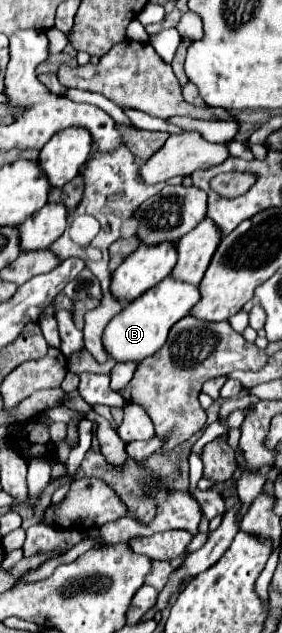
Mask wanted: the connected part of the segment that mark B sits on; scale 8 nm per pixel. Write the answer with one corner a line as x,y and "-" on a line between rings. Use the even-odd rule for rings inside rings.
165,278
157,286
149,288
145,294
141,294
137,300
133,300
129,306
125,306
105,328
103,332
103,346
109,358
115,362
135,362
139,364
147,356
153,356
167,340
167,334
171,326
189,314
189,310
199,300
199,290
191,284

